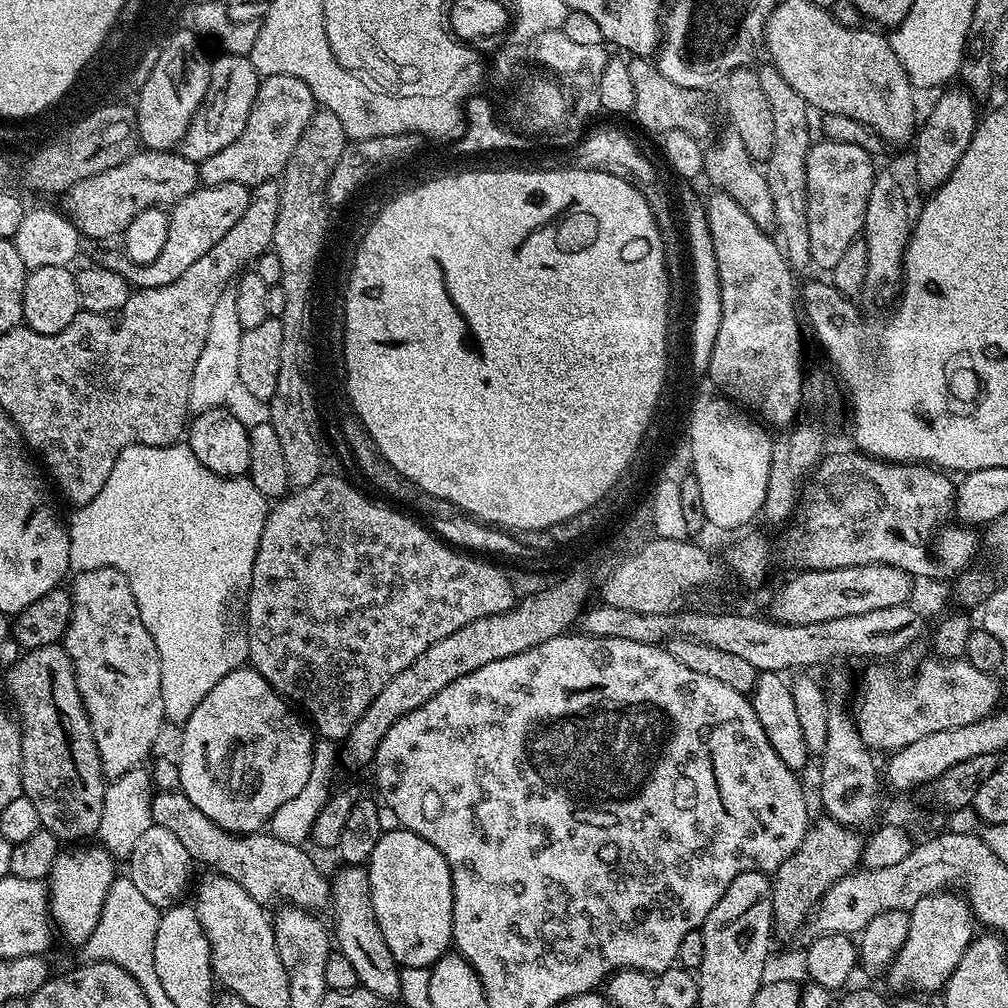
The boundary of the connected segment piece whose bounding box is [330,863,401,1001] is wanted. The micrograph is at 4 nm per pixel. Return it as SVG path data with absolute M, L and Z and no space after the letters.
M347 864L331 877L332 895L330 897L331 927L334 929L334 944L339 952L346 954L346 959L353 964L360 979L359 987L370 990L384 1000L395 1001L400 995L399 978L401 967L397 964L394 954L390 954L390 946L386 946L386 938L382 938L382 926L378 926L378 918L374 914L374 902L370 894L370 878L364 864Z

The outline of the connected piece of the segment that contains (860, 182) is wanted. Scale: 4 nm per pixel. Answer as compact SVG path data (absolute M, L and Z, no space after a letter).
M820 138L808 150L806 158L806 226L810 230L810 258L815 267L831 270L846 254L846 246L864 231L866 198L876 177L873 153L850 142Z

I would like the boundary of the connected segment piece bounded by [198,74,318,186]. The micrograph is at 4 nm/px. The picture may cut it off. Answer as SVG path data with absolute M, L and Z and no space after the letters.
M290 74L264 76L260 81L254 110L250 110L246 130L242 130L242 134L238 134L236 141L226 146L226 150L214 154L214 158L206 158L198 165L201 181L208 186L255 186L275 181L290 162L298 140L302 138L303 131L307 129L317 111L314 94L310 86L302 82L302 78L294 78Z

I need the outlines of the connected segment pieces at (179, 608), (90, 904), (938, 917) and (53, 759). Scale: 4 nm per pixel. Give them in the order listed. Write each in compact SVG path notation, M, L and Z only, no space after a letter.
M177 442L170 446L146 446L145 444L131 444L126 446L118 454L114 462L114 470L110 470L110 478L106 478L106 486L98 490L98 498L89 504L81 504L75 509L76 512L67 521L68 537L70 538L70 569L73 573L94 570L95 568L116 568L130 582L130 590L134 590L134 602L138 602L138 610L142 614L142 622L146 630L150 630L150 638L154 638L154 646L158 646L158 658L162 666L162 702L164 703L165 721L183 721L188 713L226 678L236 668L241 667L248 660L247 639L236 636L228 636L228 603L232 595L245 586L251 585L252 571L256 561L256 551L262 538L264 519L268 516L269 501L254 486L254 482L243 476L219 476L214 474L194 454L187 443Z
M78 844L63 849L57 856L48 877L49 911L57 933L72 946L81 947L93 933L101 917L106 894L112 888L116 877L115 857L103 845Z
M945 890L922 898L922 902L908 912L906 940L886 973L889 986L900 992L896 994L907 993L904 992L907 988L917 988L920 994L939 993L954 974L958 962L962 962L962 954L974 939L972 924L972 908L963 895Z
M63 643L51 644L50 646L42 646L41 648L29 648L23 653L21 660L16 660L12 664L12 669L4 676L4 688L8 691L8 696L12 699L11 707L14 709L15 715L18 717L20 726L20 737L22 738L22 793L26 798L30 798L30 802L34 802L35 808L40 815L42 827L50 834L54 834L56 839L61 842L84 842L89 838L95 837L100 831L100 823L102 822L102 802L104 801L104 789L106 787L106 777L102 770L102 762L98 754L98 746L94 742L94 730L90 730L90 718L84 709L84 703L78 692L78 682L74 678L74 666L68 657L68 651L64 648Z

